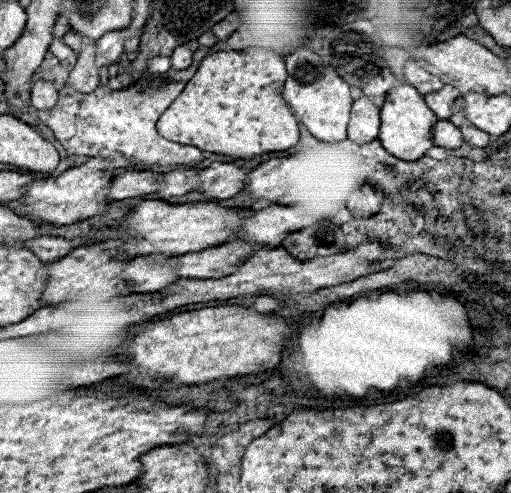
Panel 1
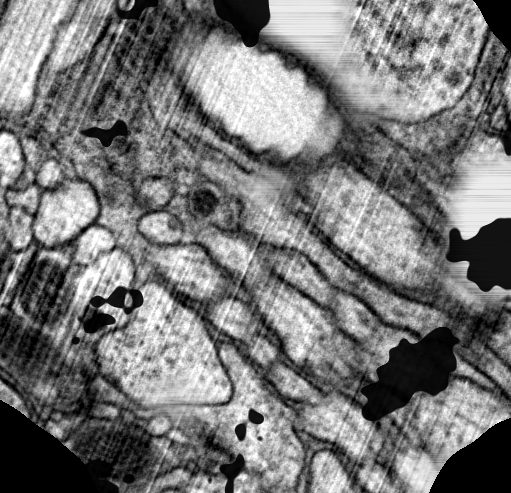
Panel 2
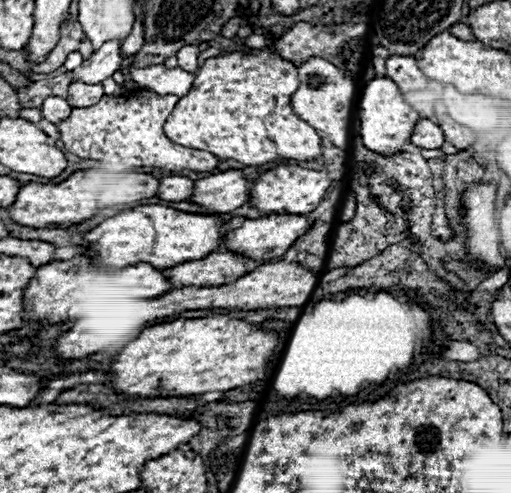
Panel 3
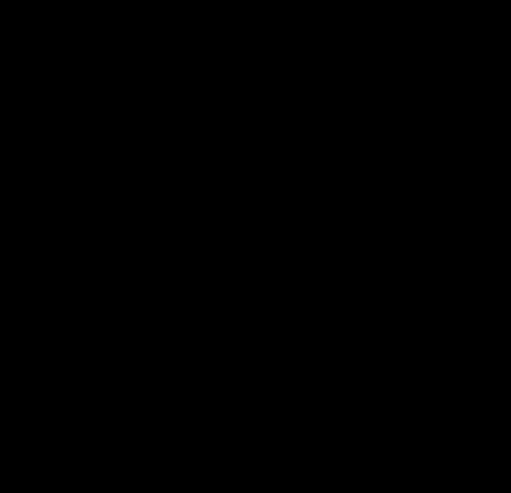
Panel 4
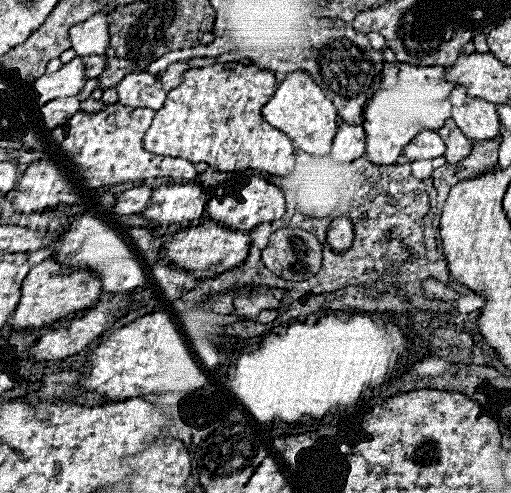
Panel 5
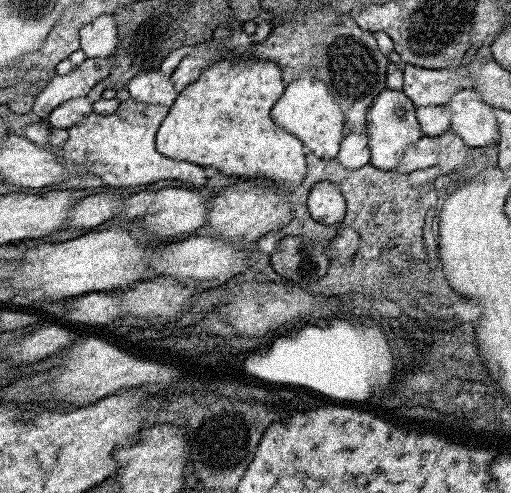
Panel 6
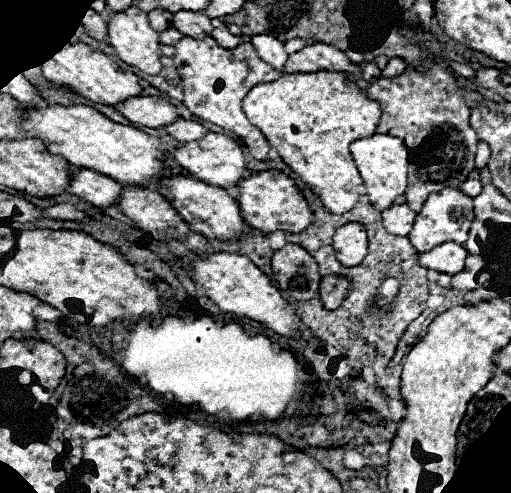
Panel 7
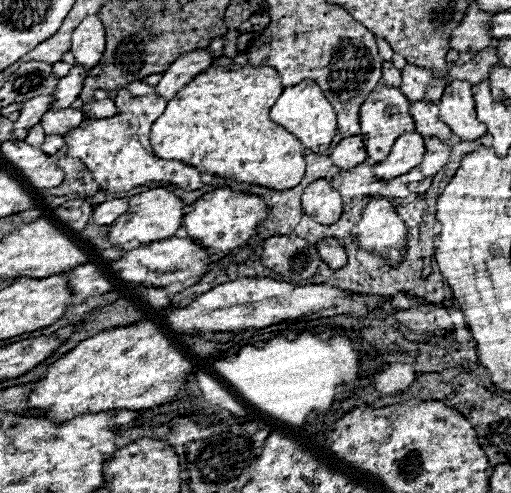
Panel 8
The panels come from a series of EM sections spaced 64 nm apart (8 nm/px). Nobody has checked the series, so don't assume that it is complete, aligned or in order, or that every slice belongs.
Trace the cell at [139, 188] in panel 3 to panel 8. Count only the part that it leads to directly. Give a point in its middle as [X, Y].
[74, 216]

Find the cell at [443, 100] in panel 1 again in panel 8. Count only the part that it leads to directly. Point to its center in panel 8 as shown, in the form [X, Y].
[427, 119]

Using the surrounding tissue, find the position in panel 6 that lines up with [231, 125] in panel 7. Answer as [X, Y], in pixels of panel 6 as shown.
[161, 175]

